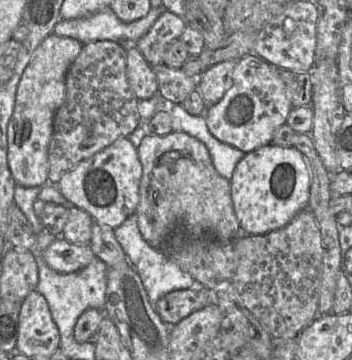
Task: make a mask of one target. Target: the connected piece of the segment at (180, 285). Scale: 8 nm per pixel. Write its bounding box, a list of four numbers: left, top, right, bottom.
[114,214,194,307]

